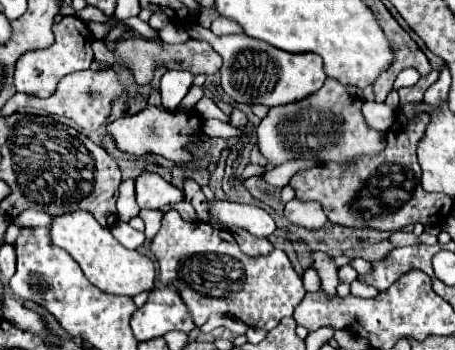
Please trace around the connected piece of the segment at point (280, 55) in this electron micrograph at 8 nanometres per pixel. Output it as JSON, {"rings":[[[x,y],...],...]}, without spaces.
{"rings":[[[197,22],[185,24],[185,30],[191,38],[205,40],[217,50],[223,58],[221,68],[221,86],[223,90],[235,100],[243,104],[265,104],[265,106],[277,106],[301,100],[315,90],[319,90],[325,82],[323,72],[323,60],[319,54],[303,52],[293,54],[279,48],[273,48],[265,42],[257,42],[249,38],[247,34],[231,34],[231,36],[215,36],[211,30],[203,28]]]}

